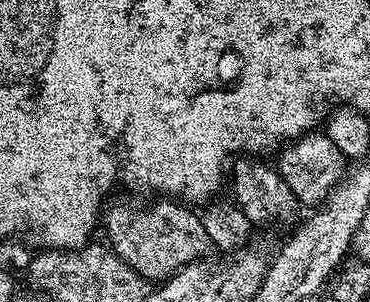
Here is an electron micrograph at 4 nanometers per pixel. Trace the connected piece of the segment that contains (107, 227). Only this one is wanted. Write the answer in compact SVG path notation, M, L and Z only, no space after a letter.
M176 200L149 202L152 202L149 206L131 206L128 202L116 202L112 206L111 203L103 211L102 230L108 233L107 241L123 262L149 283L160 284L191 262L207 259L214 247L210 236L206 236L206 228L202 228L199 213L191 205Z

